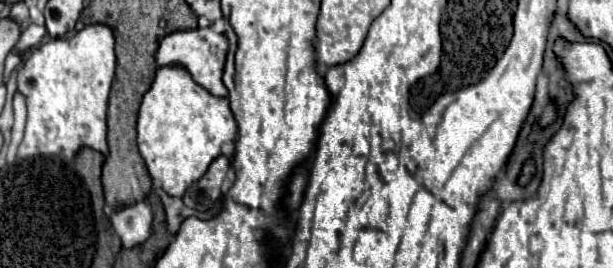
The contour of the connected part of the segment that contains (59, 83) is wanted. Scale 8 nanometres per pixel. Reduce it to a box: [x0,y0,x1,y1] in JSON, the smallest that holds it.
[17,25,115,161]

